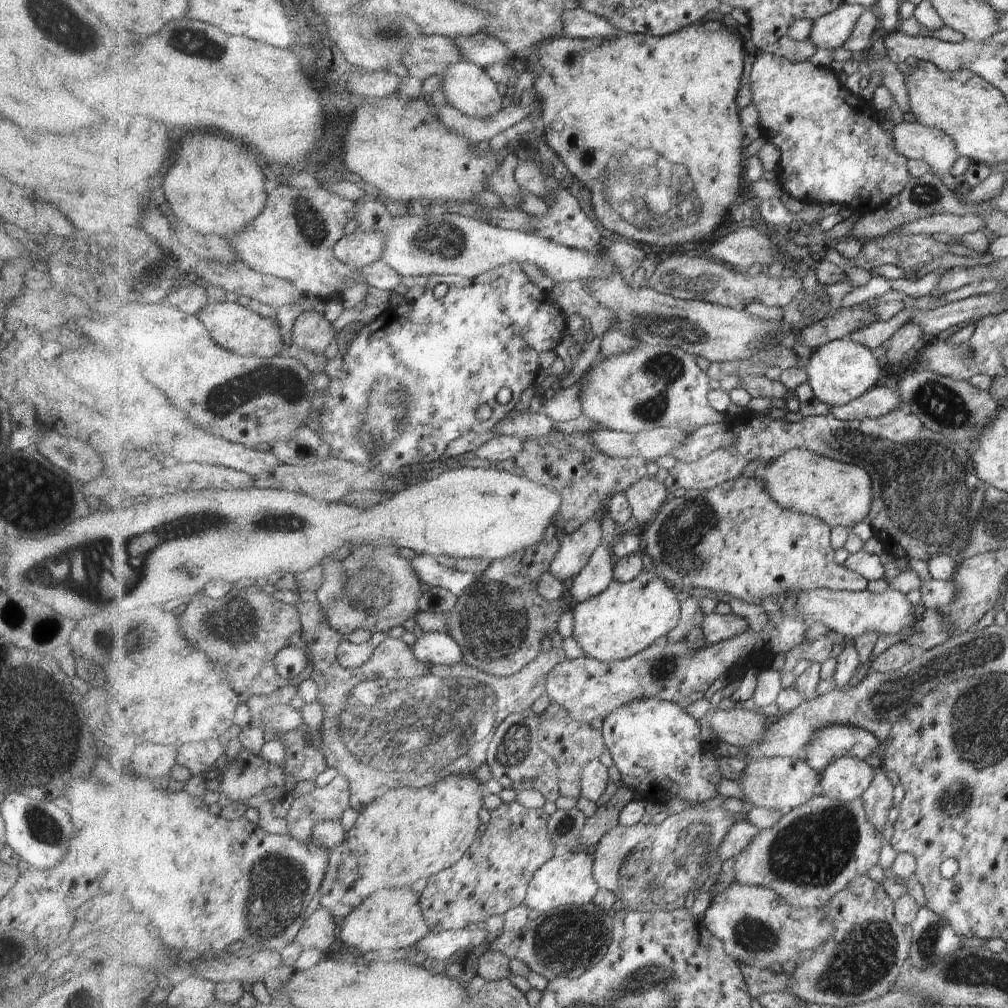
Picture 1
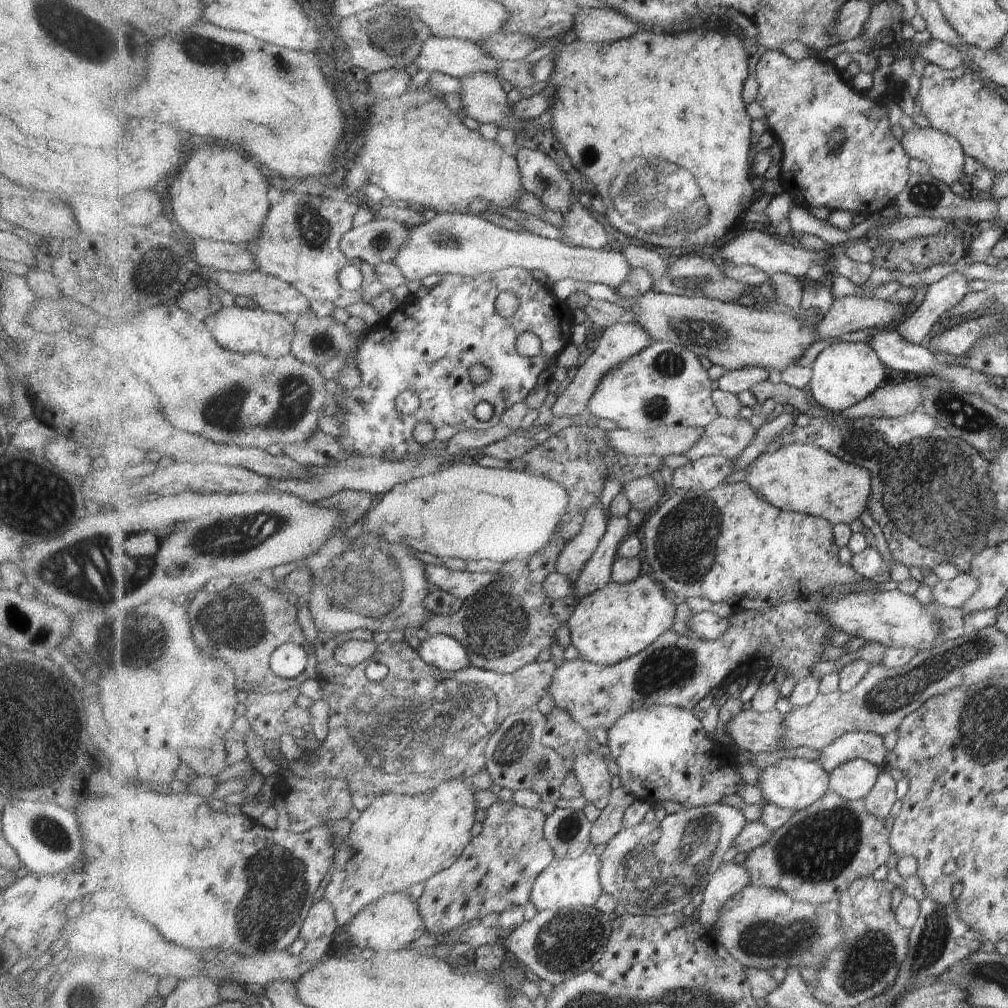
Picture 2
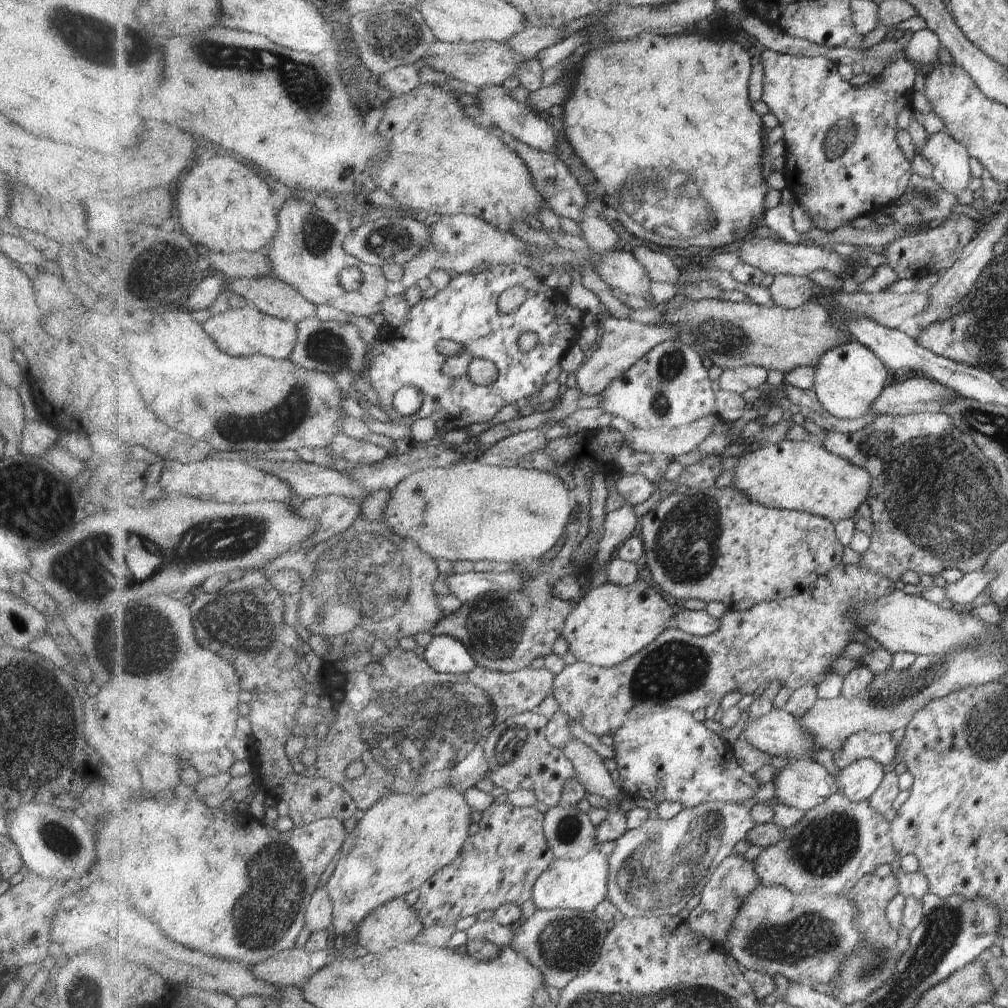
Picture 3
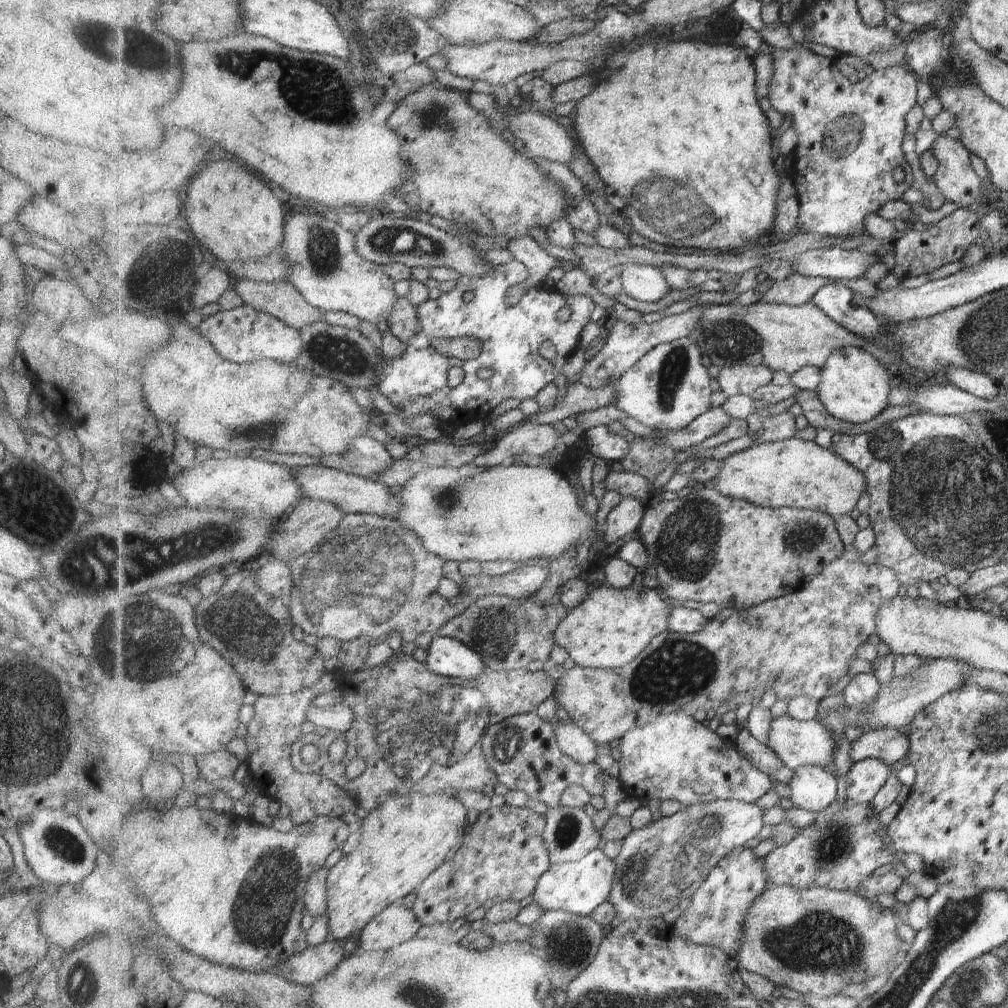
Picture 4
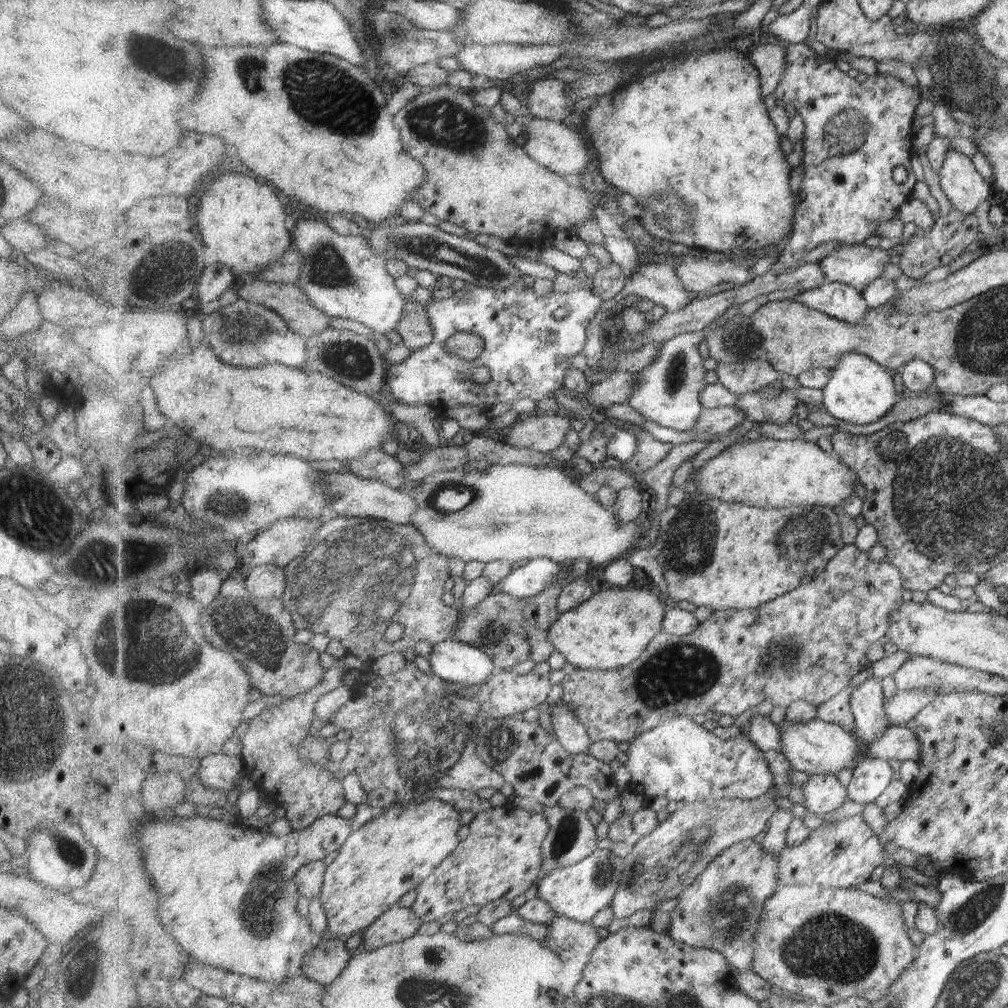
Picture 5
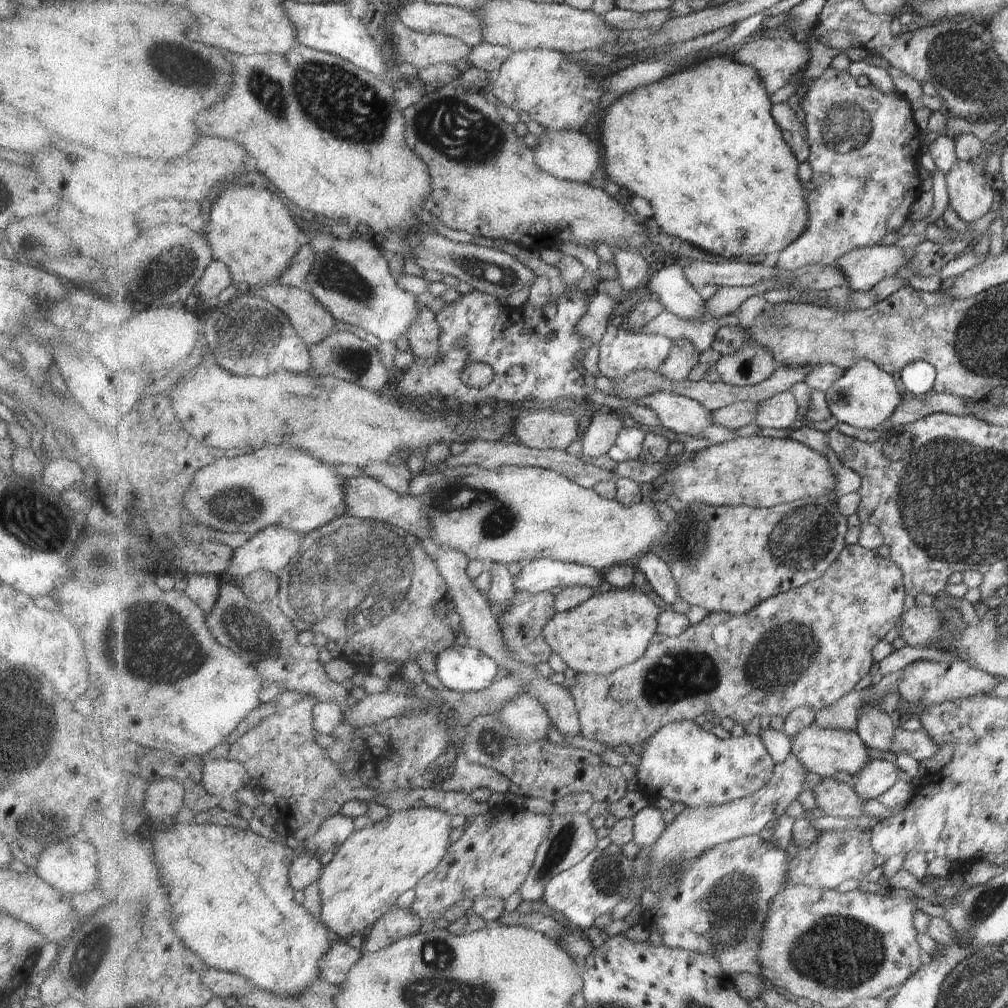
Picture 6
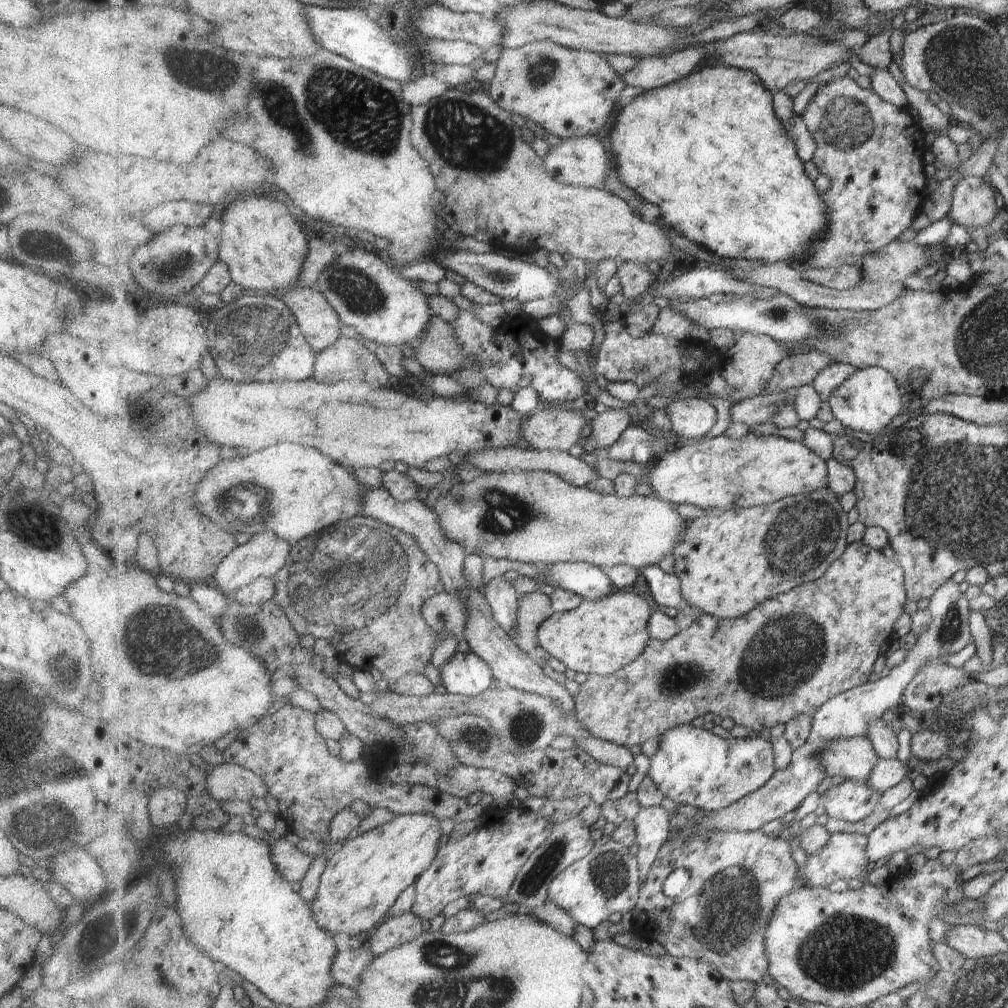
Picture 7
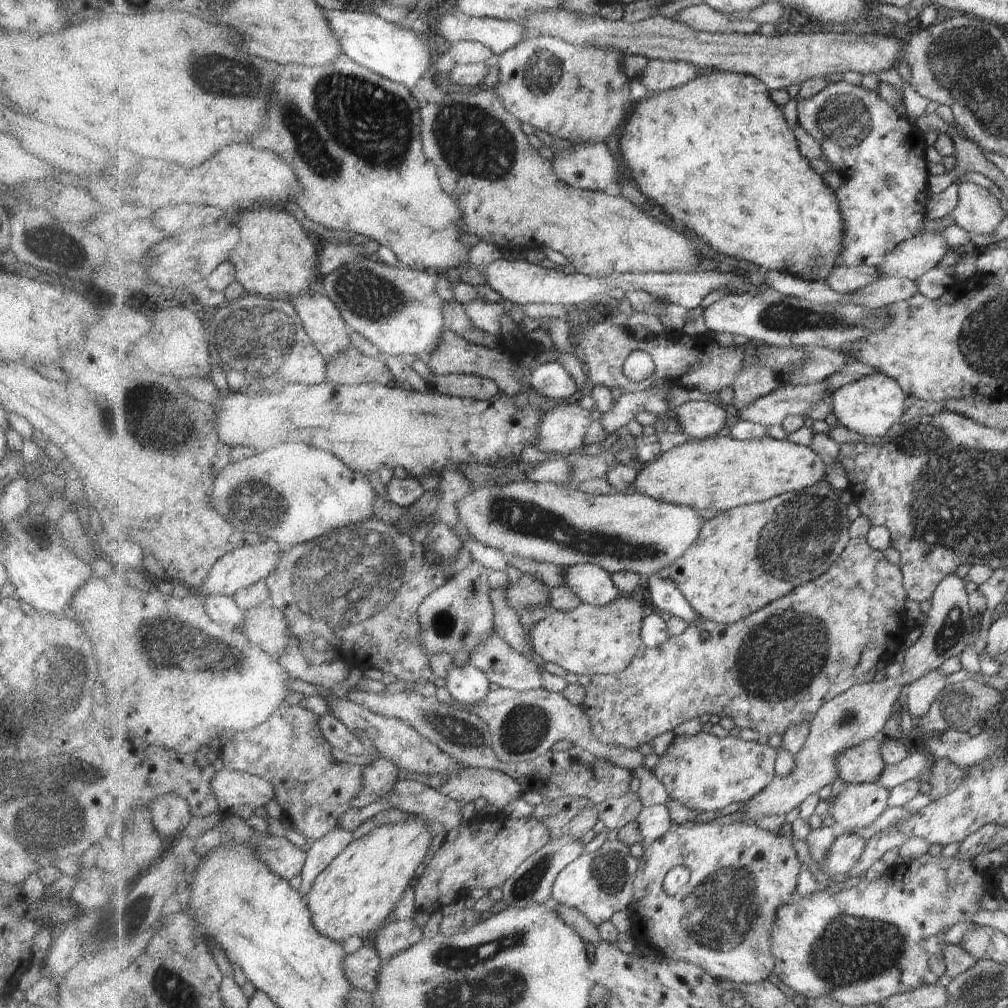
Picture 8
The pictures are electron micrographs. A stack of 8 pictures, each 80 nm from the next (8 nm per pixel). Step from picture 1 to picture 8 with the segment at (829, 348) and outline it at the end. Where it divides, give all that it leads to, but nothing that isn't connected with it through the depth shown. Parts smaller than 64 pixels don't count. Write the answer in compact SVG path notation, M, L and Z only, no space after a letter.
M881 371L842 386L832 394L831 404L834 406L833 414L843 426L853 433L873 437L895 432L899 427L899 418L906 410L905 391L897 379Z

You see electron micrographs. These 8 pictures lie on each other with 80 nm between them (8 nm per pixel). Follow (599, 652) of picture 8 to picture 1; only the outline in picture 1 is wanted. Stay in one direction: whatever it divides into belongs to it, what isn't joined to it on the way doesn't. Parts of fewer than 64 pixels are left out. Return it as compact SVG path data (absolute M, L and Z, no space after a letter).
M643 571L637 578L627 582L613 579L605 592L584 603L579 603L573 609L575 623L572 636L591 658L611 662L634 657L677 628L682 613L681 597L681 594L658 574Z

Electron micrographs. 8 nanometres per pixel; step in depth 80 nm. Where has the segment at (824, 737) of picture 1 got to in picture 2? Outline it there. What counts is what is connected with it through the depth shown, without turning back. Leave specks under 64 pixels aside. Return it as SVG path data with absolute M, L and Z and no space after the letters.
M855 731L843 733L839 738L836 738L831 744L825 745L818 751L820 757L815 760L828 772L833 772L833 769L849 762L853 759L865 759L873 764L886 765L888 752L885 748L885 740L881 735L870 733L867 731Z

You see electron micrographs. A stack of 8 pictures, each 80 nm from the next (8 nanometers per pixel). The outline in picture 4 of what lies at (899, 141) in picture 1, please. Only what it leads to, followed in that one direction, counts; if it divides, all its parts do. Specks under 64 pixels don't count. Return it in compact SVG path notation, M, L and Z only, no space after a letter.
M940 135L930 144L930 153L936 158L936 172L932 174L933 182L946 201L955 202L959 208L967 207L974 200L984 198L984 180L975 175L969 165L970 152L957 140Z

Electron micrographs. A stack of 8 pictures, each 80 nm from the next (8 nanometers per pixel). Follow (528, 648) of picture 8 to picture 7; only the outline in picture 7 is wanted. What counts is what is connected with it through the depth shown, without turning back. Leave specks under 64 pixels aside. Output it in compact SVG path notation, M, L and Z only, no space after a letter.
M503 575L495 577L485 586L484 595L487 597L498 623L508 632L509 636L512 636L520 599L512 582L505 580Z

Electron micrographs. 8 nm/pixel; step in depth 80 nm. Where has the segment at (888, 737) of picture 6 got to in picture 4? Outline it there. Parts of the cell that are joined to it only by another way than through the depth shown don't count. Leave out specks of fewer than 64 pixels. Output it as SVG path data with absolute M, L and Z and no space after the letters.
M859 673L845 687L843 698L849 707L858 711L870 711L881 686L880 680L871 673Z

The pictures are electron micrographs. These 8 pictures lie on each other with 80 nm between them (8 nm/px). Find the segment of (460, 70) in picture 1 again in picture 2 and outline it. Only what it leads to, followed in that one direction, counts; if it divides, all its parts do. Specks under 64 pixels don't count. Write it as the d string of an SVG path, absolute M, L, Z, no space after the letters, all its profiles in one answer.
M484 72L464 76L460 81L458 93L461 96L461 106L467 116L479 123L493 122L499 128L513 130L518 133L524 129L527 121L515 121L512 110L507 102L507 93L501 88L499 79Z

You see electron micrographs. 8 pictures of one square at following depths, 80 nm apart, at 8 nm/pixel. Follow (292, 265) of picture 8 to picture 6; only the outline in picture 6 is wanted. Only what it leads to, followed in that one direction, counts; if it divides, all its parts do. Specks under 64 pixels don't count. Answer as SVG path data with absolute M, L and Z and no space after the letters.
M241 184L225 188L225 192L215 198L209 222L211 230L206 237L215 260L229 267L235 284L245 282L250 288L279 282L278 278L287 270L304 242L304 233L291 218L287 206L267 188Z

